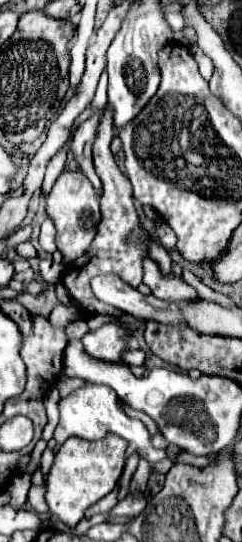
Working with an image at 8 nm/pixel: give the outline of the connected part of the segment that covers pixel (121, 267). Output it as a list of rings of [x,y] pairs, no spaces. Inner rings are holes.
[[[106,105],[104,115],[98,121],[98,129],[96,129],[96,137],[94,137],[94,145],[92,145],[92,153],[94,153],[94,167],[96,173],[102,179],[102,199],[100,199],[100,207],[102,207],[102,221],[98,225],[98,233],[86,253],[88,263],[78,267],[78,277],[74,281],[62,281],[66,285],[66,289],[70,291],[70,295],[76,301],[76,293],[86,295],[89,293],[89,281],[96,275],[104,275],[104,273],[112,273],[122,277],[122,281],[126,281],[130,287],[138,287],[142,283],[142,257],[148,255],[148,247],[146,247],[146,239],[148,233],[144,231],[140,237],[138,245],[130,245],[126,239],[130,235],[130,229],[134,229],[134,225],[138,225],[138,215],[134,209],[134,201],[132,201],[132,189],[130,189],[130,181],[128,177],[118,169],[114,155],[110,151],[110,143],[114,139],[116,127],[114,127],[114,113],[112,107]]]

